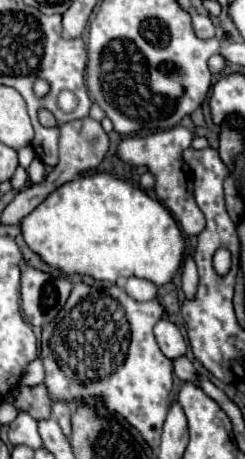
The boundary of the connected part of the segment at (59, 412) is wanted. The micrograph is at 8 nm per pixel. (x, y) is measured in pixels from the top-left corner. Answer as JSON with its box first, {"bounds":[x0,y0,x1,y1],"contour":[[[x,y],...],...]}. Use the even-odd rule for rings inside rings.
{"bounds":[51,403,71,437],"contour":[[[53,403],[53,411],[51,411],[51,419],[55,419],[59,423],[59,427],[63,429],[63,433],[69,437],[71,435],[71,409],[67,403]]]}

